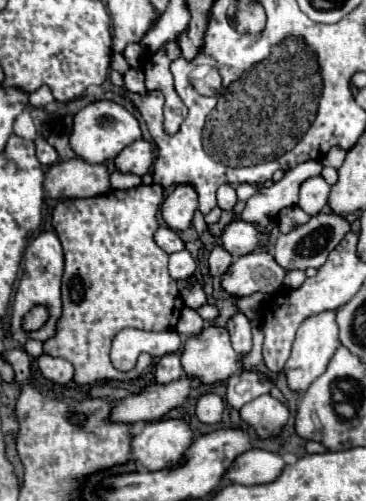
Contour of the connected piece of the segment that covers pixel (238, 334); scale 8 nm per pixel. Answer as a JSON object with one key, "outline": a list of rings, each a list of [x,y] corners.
{"outline":[[[234,313],[230,319],[228,319],[228,325],[226,329],[230,331],[230,337],[232,337],[232,345],[238,353],[248,353],[252,349],[252,335],[250,335],[250,321],[244,313]]]}

